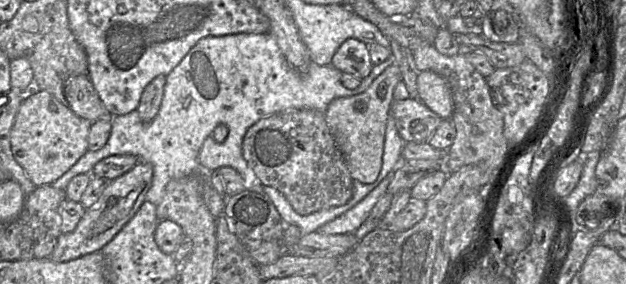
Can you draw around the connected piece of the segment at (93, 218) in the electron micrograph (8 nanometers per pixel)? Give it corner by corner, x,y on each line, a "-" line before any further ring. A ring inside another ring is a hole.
138,162
131,170
120,177
107,181
102,195
85,214
70,233
58,237
52,254
48,257
54,262
67,262
85,255
99,252
132,219
145,201
151,186
153,168
149,163

